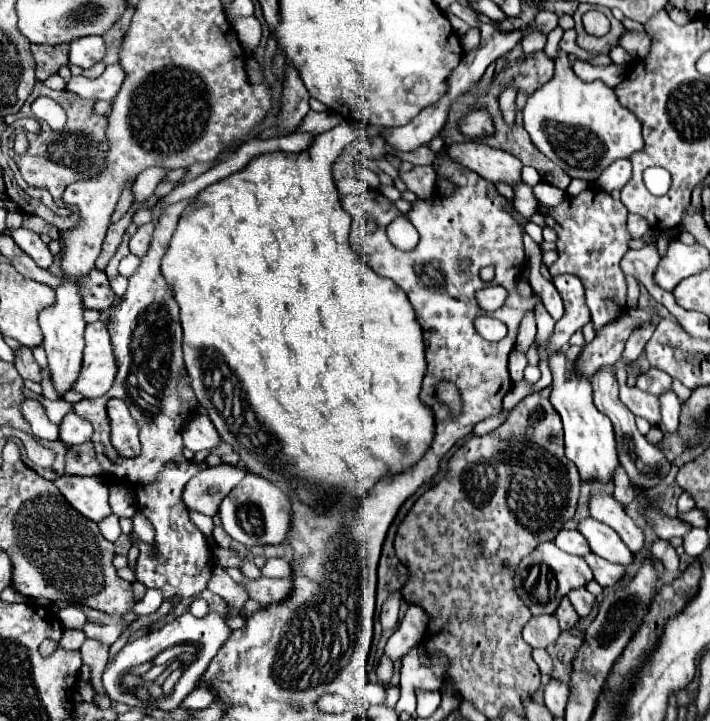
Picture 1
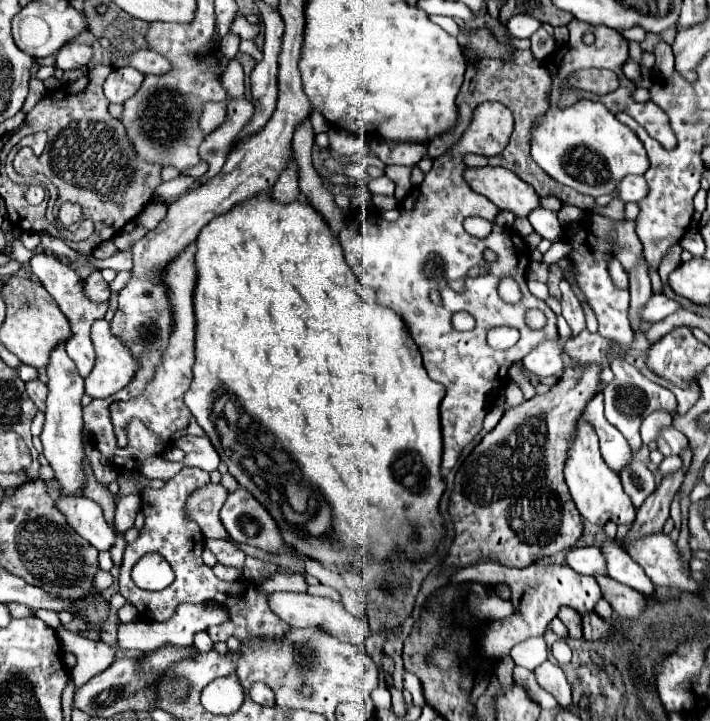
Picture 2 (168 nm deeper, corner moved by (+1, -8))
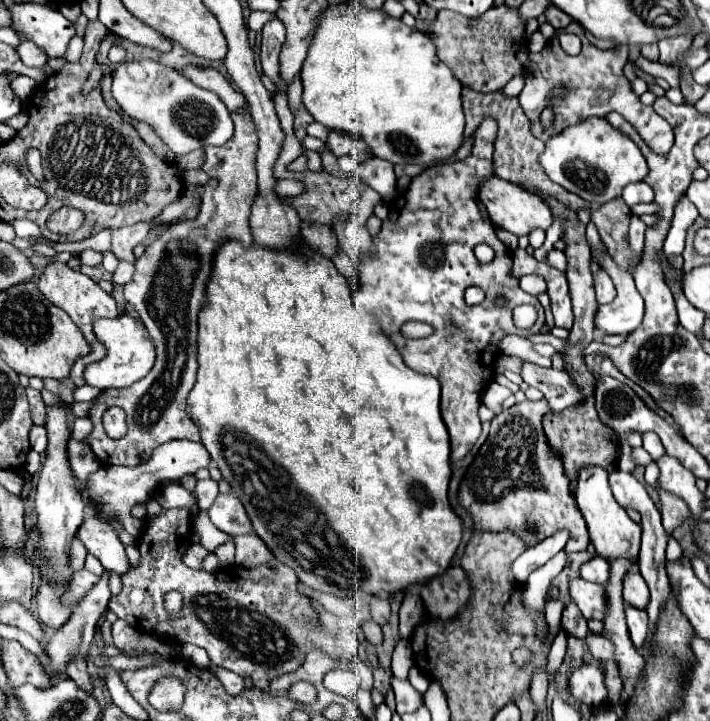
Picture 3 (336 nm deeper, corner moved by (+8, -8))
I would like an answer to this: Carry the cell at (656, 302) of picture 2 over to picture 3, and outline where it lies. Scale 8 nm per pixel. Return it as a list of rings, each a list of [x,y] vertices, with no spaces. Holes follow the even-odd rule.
[[[594,223],[586,227],[586,241],[594,249],[596,259],[600,267],[612,277],[616,283],[616,299],[608,305],[600,305],[596,311],[596,329],[602,329],[610,335],[616,333],[632,333],[636,327],[640,327],[644,319],[644,299],[640,297],[638,289],[634,287],[634,281],[630,281],[630,273],[624,273],[616,261],[610,259],[610,255],[602,247],[602,239],[598,237],[598,231]]]

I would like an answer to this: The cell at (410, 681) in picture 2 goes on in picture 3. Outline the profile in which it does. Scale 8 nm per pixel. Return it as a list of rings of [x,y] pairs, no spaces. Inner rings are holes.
[[[402,639],[392,653],[392,673],[398,679],[408,679],[412,667],[414,667],[414,657],[410,649],[410,639]]]

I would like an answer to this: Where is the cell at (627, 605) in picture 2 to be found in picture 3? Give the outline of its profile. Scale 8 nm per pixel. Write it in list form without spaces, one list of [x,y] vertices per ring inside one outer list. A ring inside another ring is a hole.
[[[626,605],[626,621],[628,621],[628,633],[632,637],[632,643],[636,649],[640,649],[648,635],[648,615],[644,609]]]

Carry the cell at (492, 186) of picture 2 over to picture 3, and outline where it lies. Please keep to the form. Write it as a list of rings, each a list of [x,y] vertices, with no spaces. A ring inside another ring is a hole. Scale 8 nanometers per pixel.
[[[496,175],[488,177],[488,181],[482,181],[478,187],[478,199],[484,203],[490,219],[494,225],[514,233],[514,235],[528,235],[532,229],[540,227],[540,229],[548,229],[552,225],[552,213],[550,207],[546,205],[546,201],[538,195],[532,195],[528,191],[524,191],[522,187],[508,183]]]

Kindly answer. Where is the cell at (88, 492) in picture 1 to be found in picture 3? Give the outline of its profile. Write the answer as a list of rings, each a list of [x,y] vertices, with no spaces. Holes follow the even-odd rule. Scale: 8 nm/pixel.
[[[96,517],[84,519],[76,537],[84,543],[88,553],[92,553],[96,559],[100,559],[100,563],[106,567],[106,571],[116,571],[118,575],[128,571],[130,563],[124,553],[124,545],[120,543],[116,531],[110,525],[102,523]]]

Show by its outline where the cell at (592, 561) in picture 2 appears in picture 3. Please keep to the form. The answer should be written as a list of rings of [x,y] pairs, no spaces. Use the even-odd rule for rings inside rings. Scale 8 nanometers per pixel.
[[[594,555],[580,567],[580,577],[592,583],[606,583],[608,581],[608,561],[600,559],[600,555]]]

